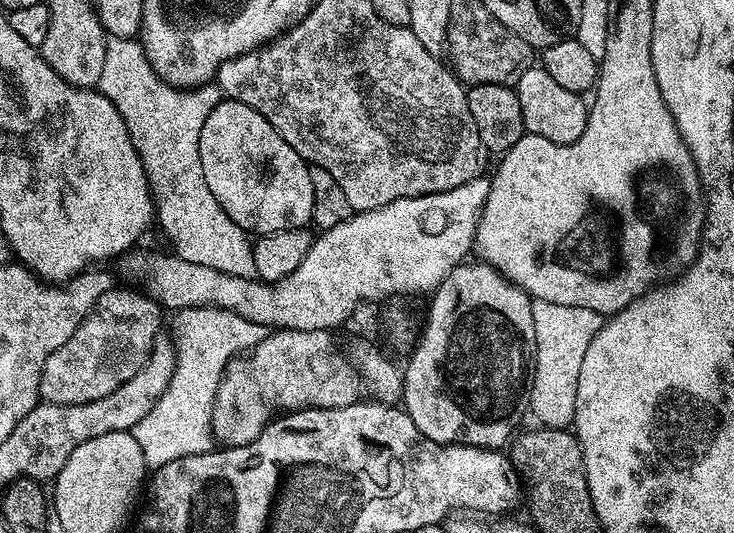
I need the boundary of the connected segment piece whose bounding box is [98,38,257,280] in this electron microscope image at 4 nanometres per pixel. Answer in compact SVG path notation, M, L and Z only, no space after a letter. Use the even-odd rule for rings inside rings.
M112 38L106 46L106 62L102 66L98 91L114 102L118 114L122 114L122 122L126 122L126 130L140 156L148 188L152 192L155 219L158 224L160 220L161 228L168 235L168 240L172 243L171 251L186 262L194 262L198 266L210 266L219 272L241 276L247 280L257 279L252 253L253 241L249 233L241 225L235 224L222 210L220 201L208 187L202 170L200 131L202 126L206 126L206 118L210 118L210 110L214 110L217 103L215 99L206 98L207 89L202 86L187 88L168 84L150 66L144 53L144 45L139 39Z

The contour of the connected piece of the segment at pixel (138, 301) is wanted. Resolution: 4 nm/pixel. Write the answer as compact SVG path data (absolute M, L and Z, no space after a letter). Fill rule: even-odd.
M107 292L78 330L46 358L40 375L40 400L49 404L81 404L114 394L118 386L138 374L152 353L154 342L162 332L160 312L161 305L147 294Z

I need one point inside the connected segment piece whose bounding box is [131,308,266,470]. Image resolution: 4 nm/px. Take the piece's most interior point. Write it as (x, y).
(206, 340)

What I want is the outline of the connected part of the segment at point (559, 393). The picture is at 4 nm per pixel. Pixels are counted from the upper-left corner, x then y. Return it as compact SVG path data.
M532 301L534 318L534 367L532 391L528 394L531 415L536 415L546 428L567 429L572 424L576 409L578 370L582 370L582 358L586 346L594 342L602 318L586 306L558 306L558 302Z

